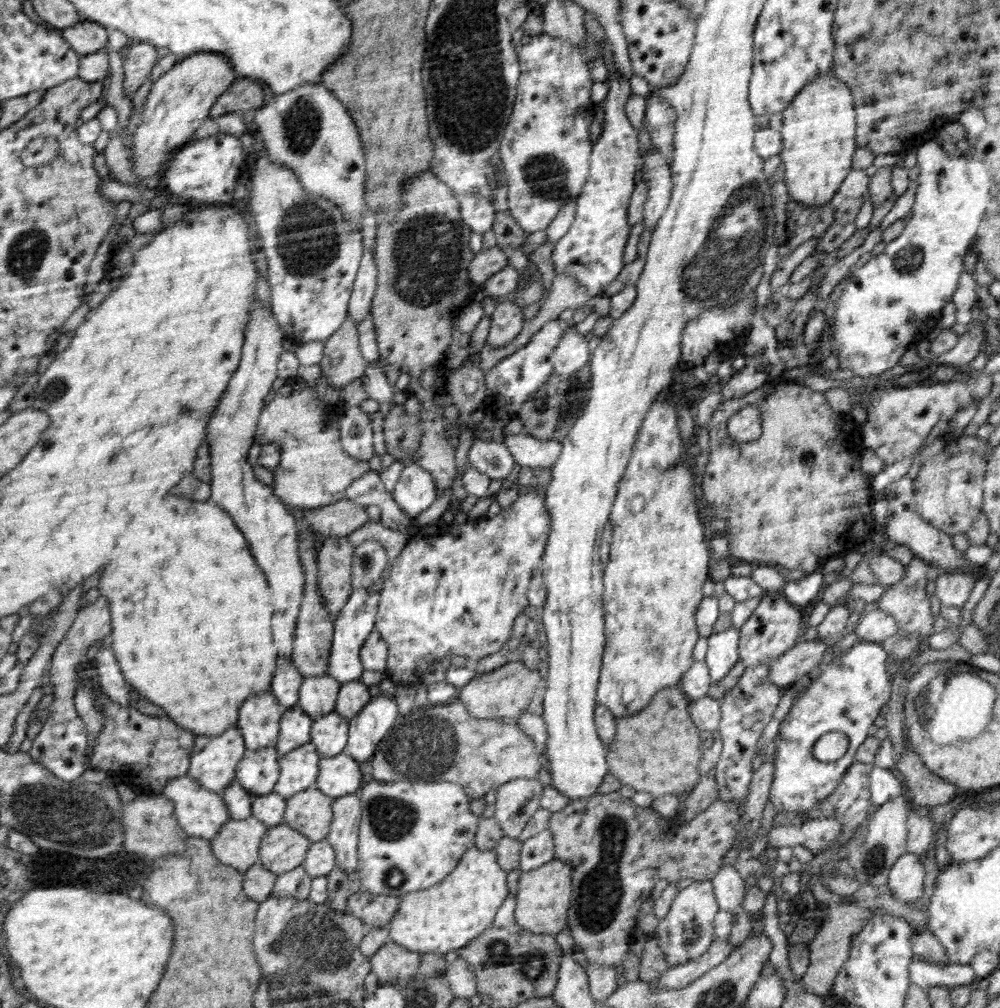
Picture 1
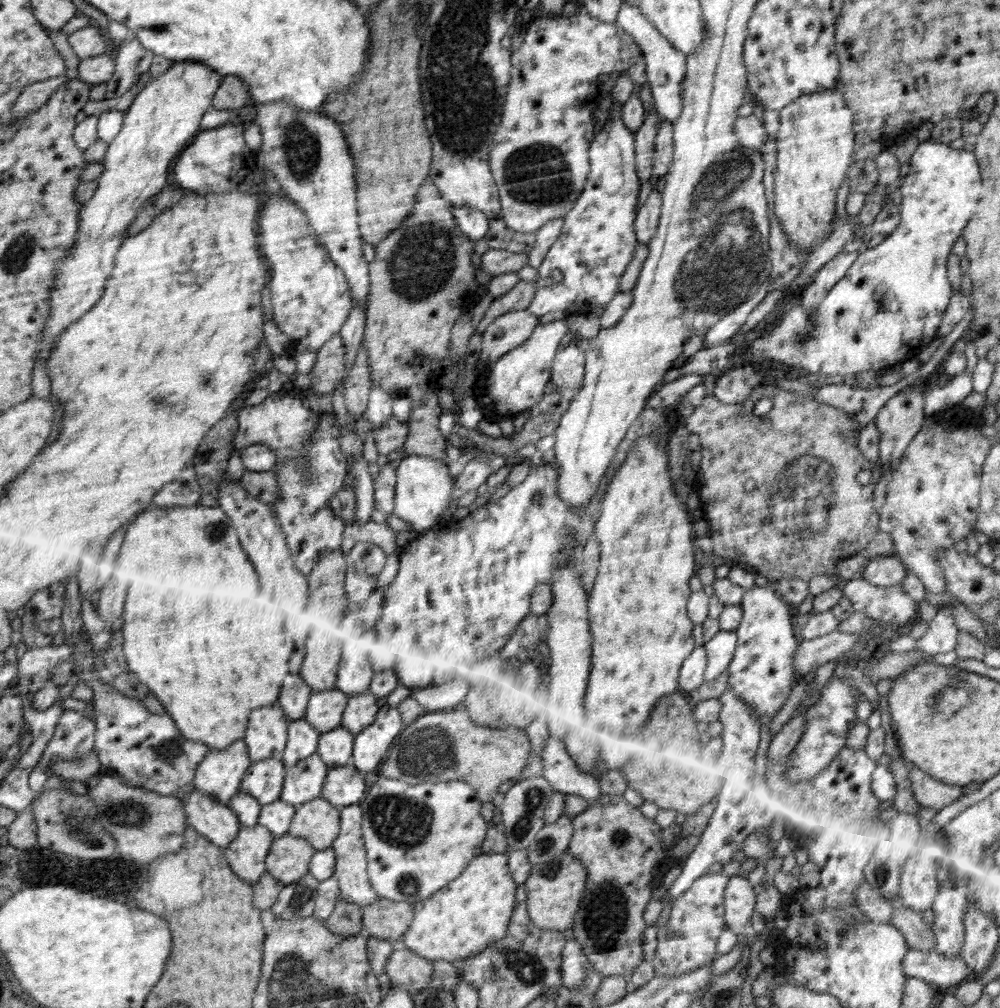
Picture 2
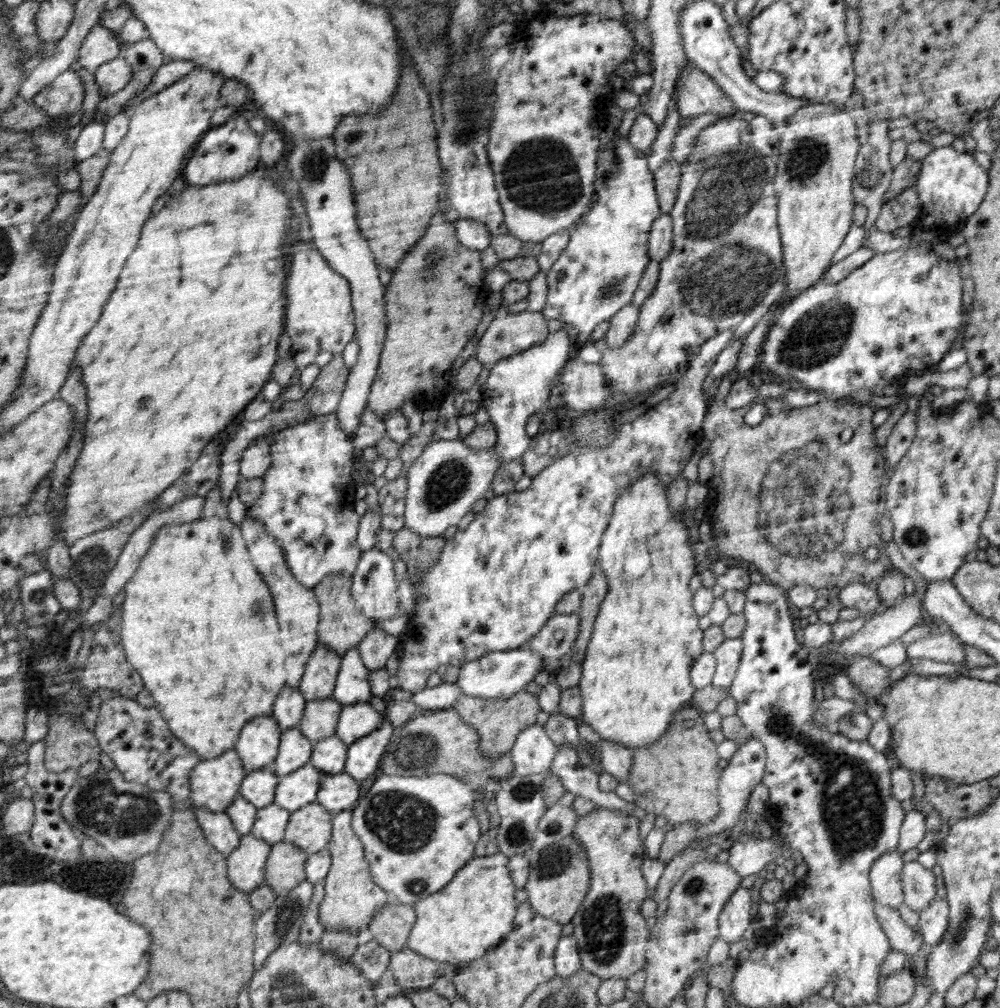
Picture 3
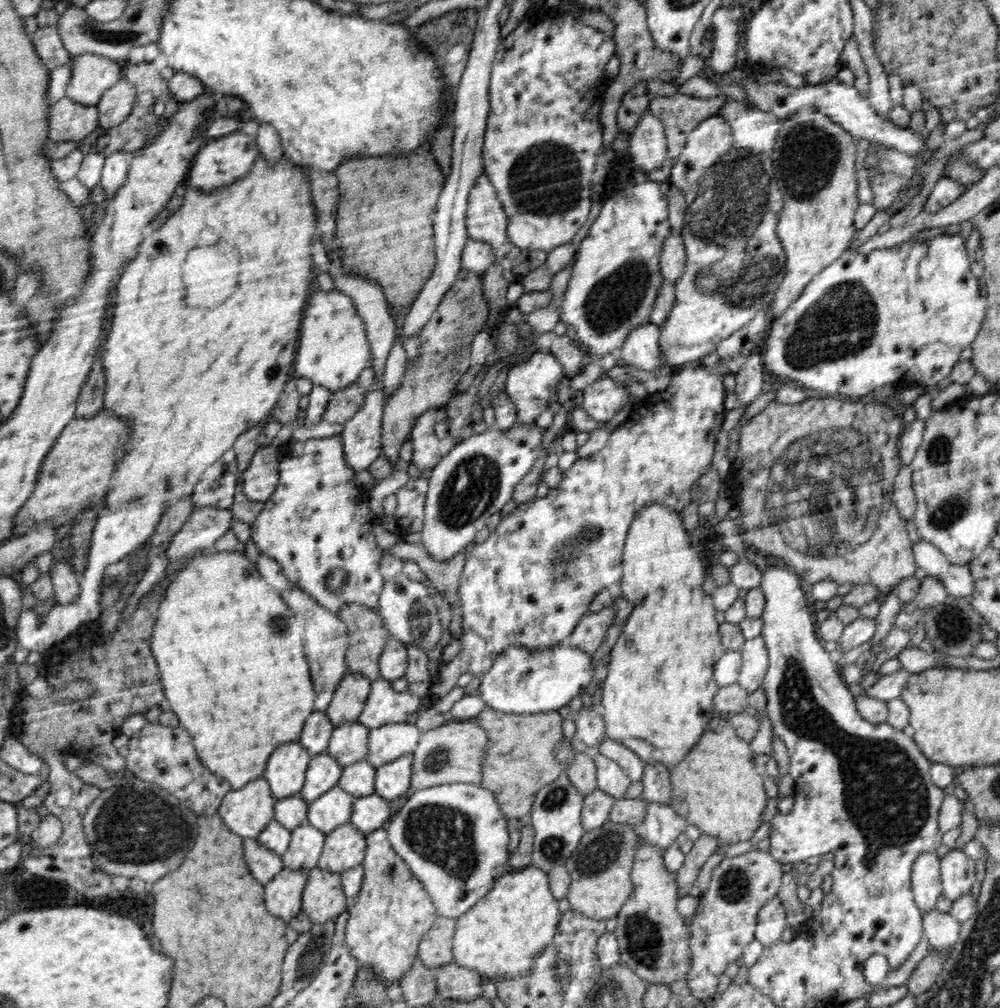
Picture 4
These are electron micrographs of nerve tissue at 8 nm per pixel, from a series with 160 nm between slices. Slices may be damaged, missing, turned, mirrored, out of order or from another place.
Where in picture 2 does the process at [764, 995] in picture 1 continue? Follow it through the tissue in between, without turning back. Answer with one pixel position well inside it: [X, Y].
[824, 1007]

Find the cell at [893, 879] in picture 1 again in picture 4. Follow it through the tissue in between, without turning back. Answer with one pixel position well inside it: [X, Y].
[957, 870]

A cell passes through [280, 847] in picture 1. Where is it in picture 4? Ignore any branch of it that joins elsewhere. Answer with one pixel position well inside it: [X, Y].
[324, 899]

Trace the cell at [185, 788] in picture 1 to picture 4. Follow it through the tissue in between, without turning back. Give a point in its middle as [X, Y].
[265, 865]

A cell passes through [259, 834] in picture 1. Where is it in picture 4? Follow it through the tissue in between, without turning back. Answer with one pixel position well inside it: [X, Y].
[284, 894]

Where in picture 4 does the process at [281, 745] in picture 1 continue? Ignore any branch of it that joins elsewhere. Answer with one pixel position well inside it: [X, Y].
[324, 772]

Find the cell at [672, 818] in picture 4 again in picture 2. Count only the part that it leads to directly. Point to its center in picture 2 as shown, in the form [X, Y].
[558, 769]

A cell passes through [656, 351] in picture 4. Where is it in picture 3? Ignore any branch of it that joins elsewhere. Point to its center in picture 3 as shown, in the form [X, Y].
[622, 328]

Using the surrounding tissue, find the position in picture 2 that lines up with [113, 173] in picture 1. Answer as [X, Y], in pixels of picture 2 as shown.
[107, 171]

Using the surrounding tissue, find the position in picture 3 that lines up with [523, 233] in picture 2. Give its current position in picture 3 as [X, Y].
[529, 235]

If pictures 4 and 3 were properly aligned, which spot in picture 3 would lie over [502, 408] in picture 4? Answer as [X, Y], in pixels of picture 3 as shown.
[490, 401]

